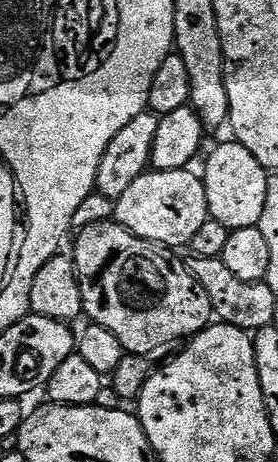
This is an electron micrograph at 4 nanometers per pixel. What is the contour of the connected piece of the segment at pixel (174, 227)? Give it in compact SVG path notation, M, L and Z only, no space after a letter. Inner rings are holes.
M179 168L169 172L149 170L143 172L134 183L126 189L126 194L115 201L114 219L126 230L130 230L138 238L149 240L164 247L180 250L180 247L191 245L194 233L210 217L204 181L192 170Z

